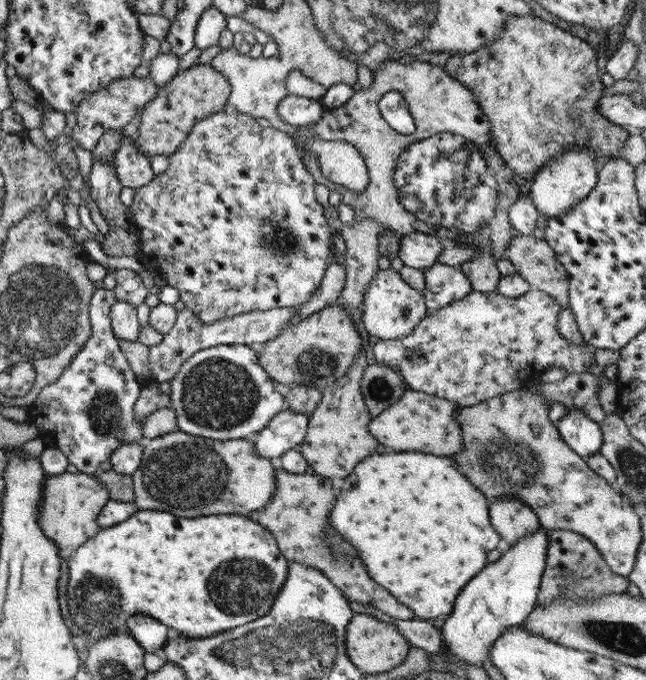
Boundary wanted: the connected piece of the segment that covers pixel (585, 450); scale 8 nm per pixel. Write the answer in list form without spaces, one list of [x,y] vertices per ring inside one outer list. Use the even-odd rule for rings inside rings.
[[[576,404],[554,424],[561,440],[583,459],[599,453],[602,443],[600,425],[589,419]]]

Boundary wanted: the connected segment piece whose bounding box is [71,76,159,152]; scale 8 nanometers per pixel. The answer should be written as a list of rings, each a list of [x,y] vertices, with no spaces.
[[[131,76],[113,79],[105,87],[89,93],[85,98],[79,100],[75,107],[76,123],[71,133],[73,140],[91,152],[103,132],[125,126],[131,117],[155,97],[157,89],[159,88],[151,82],[151,78],[148,76],[142,78]]]

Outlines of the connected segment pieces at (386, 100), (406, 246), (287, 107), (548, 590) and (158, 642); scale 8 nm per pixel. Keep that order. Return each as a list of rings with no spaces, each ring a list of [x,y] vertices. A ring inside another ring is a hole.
[[[389,90],[382,93],[379,102],[377,102],[377,109],[387,125],[393,128],[397,134],[413,133],[413,118],[399,92]]]
[[[410,233],[399,242],[398,256],[403,266],[414,269],[424,269],[436,264],[442,252],[441,240],[434,235]]]
[[[285,95],[277,103],[275,110],[281,122],[298,127],[319,121],[326,107],[320,99],[312,100],[295,95]]]
[[[550,529],[547,532],[545,568],[541,574],[534,606],[547,606],[557,596],[567,596],[567,598],[585,601],[589,598],[605,596],[605,594],[621,594],[621,592],[626,592],[627,585],[628,579],[613,574],[598,550],[581,534],[555,529]]]
[[[133,613],[129,615],[129,619],[125,619],[125,625],[131,637],[141,645],[145,652],[158,654],[161,645],[167,641],[166,626],[151,616]]]

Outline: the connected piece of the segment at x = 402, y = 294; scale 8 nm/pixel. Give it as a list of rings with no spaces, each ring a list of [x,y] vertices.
[[[377,269],[361,304],[362,321],[365,330],[378,339],[397,339],[411,333],[411,330],[429,313],[420,291],[411,288],[394,269]]]

